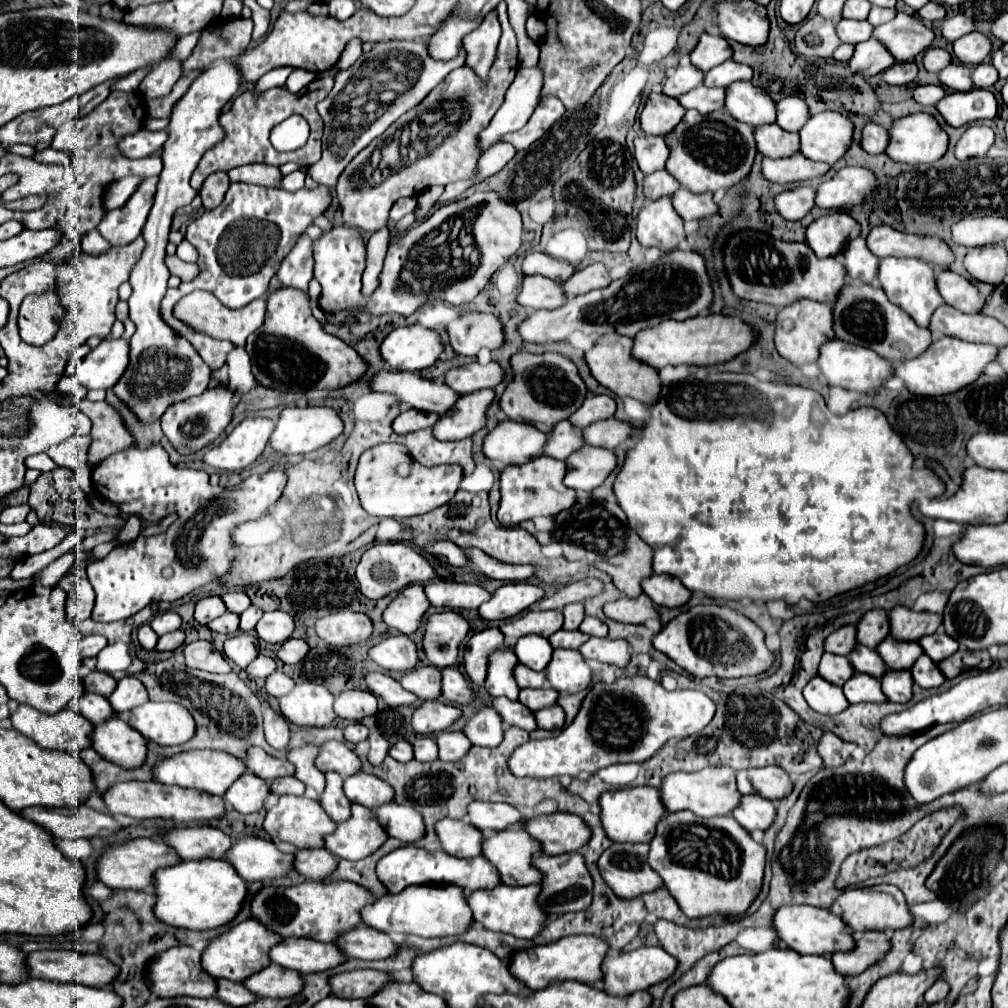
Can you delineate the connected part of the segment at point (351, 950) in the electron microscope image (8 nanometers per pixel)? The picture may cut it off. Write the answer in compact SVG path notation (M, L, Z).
M366 924L342 932L334 942L348 958L362 958L362 960L382 960L394 956L396 944L384 934Z

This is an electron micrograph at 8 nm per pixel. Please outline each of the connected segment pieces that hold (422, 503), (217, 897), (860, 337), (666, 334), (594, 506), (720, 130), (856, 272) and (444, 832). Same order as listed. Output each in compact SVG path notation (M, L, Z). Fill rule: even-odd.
M378 444L366 450L354 474L356 492L360 506L370 516L390 516L390 518L410 518L426 514L442 504L446 504L462 480L462 468L452 466L424 466L412 460L412 454L404 444Z
M180 860L174 866L158 868L154 872L156 902L152 906L152 912L160 922L168 926L188 930L212 930L228 924L238 914L244 894L246 882L226 860Z
M850 282L844 284L832 306L832 316L834 316L836 338L856 346L870 348L876 354L890 360L892 364L896 360L920 356L920 352L924 352L932 342L932 334L928 332L928 328L920 328L904 310L892 304L880 286L870 286L870 284L858 286Z
M708 314L708 316L694 316L682 322L664 320L656 326L644 328L634 336L632 358L640 360L656 370L664 366L678 366L678 364L696 364L696 366L710 366L718 362L726 362L754 342L754 330L744 324L740 318Z
M578 496L572 508L554 516L552 538L562 546L566 560L582 560L610 574L614 586L630 598L642 594L640 580L652 574L652 548L648 548L648 544L644 544L644 540L640 540L628 526L626 516L616 502L606 500L604 508L602 500Z
M688 110L680 124L664 136L670 158L666 170L690 192L714 192L718 188L736 186L744 180L752 168L756 156L756 142L752 140L752 126L738 122L730 114L716 110L712 114L700 114Z
M864 238L850 240L844 250L842 250L846 274L850 280L862 280L862 282L872 282L876 278L876 268L878 268L878 258L866 248Z
M442 818L436 822L436 836L446 854L456 858L480 856L480 836L478 828L472 828L464 820Z

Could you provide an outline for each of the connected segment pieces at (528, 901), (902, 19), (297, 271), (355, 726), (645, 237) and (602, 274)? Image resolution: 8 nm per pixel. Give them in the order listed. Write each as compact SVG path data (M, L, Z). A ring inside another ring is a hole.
M498 884L492 890L476 890L466 894L466 904L472 908L474 920L480 922L484 928L530 940L536 936L536 932L540 932L546 920L546 914L536 908L536 892L540 892L538 884L520 888L508 888L504 884Z
M898 12L894 20L876 26L872 36L888 48L896 62L906 62L916 54L922 54L934 40L934 32L928 26L904 12Z
M302 236L296 248L282 260L276 278L284 288L298 288L308 294L312 280L312 240L308 236Z
M352 722L352 724L348 724L344 728L344 738L348 742L352 742L352 744L358 744L358 742L366 740L366 736L368 736L368 728L364 724L360 724L360 722Z
M668 196L660 200L646 200L638 212L636 238L642 246L658 246L662 250L672 248L684 240L682 218L676 216L672 200Z
M590 264L582 270L576 270L566 282L562 282L562 290L568 298L572 298L594 288L604 288L606 284L610 284L608 268L604 264Z

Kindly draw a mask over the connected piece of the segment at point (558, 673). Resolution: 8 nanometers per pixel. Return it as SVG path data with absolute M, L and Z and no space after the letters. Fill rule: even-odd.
M554 650L552 660L546 668L546 680L554 690L580 692L592 680L592 670L584 662L578 650Z

